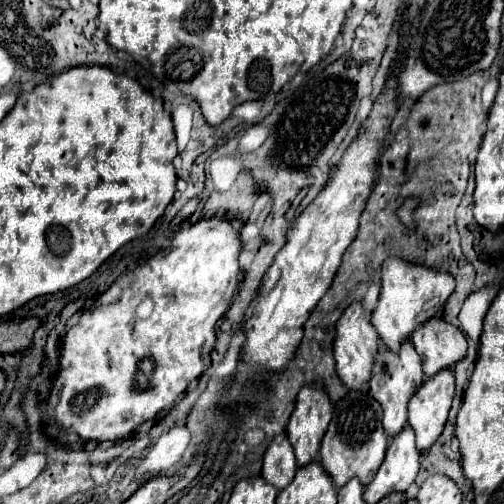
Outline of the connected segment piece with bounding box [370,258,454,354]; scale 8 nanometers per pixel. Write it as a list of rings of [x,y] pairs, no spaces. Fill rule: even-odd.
[[[388,258],[382,266],[382,292],[378,308],[370,320],[384,346],[398,354],[402,342],[408,340],[414,330],[440,316],[452,288],[454,280],[452,276],[444,276],[444,272],[432,272],[432,268],[412,268],[412,264],[404,264],[400,258]]]

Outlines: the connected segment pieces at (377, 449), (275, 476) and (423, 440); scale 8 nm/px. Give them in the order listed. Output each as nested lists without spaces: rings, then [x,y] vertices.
[[[348,392],[348,396],[342,398],[334,406],[334,416],[332,416],[332,422],[328,426],[328,432],[326,432],[326,436],[322,440],[322,448],[320,448],[320,464],[328,472],[328,476],[332,476],[332,482],[336,488],[342,488],[352,478],[358,478],[364,486],[368,486],[370,480],[376,476],[382,460],[384,460],[386,446],[388,446],[388,436],[382,430],[382,408],[380,408],[380,404],[370,394]]]
[[[276,438],[264,454],[262,478],[274,488],[282,490],[294,480],[296,470],[298,466],[296,466],[296,458],[294,458],[290,442],[286,438]]]
[[[438,372],[432,380],[424,380],[408,402],[408,428],[416,434],[416,448],[426,452],[434,446],[444,430],[454,398],[454,374]]]

